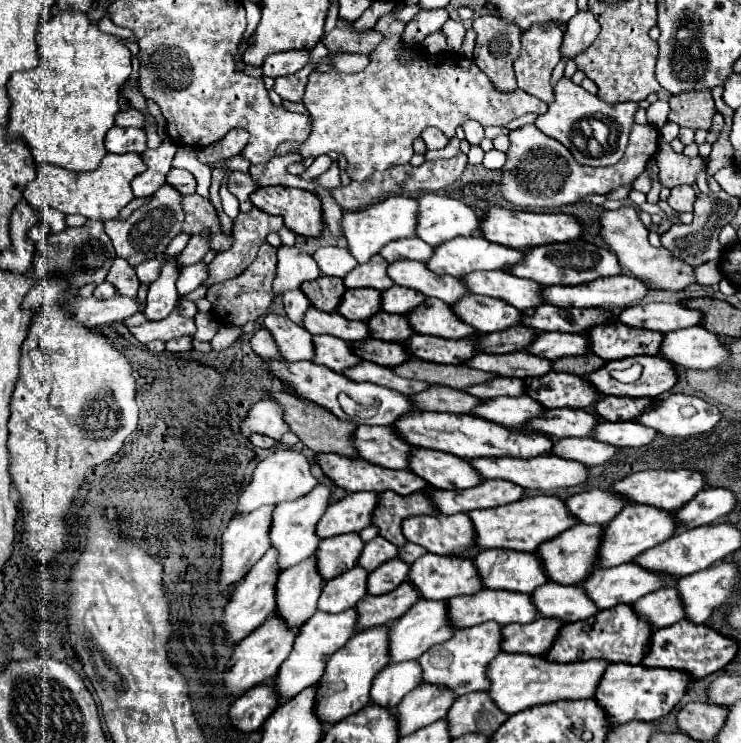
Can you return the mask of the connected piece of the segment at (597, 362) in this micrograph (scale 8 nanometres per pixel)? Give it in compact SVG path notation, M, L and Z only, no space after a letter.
M588 352L586 356L570 356L570 358L558 358L552 362L552 370L554 372L568 372L568 374L576 374L576 376L588 376L592 372L596 372L600 366L604 366L606 362L600 360L600 356Z

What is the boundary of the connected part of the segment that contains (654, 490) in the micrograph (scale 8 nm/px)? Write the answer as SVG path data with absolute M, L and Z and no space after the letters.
M678 468L678 470L644 470L644 472L630 474L628 478L616 482L614 490L618 494L626 496L632 504L650 504L650 506L660 506L664 510L676 512L706 486L708 486L708 482L706 482L704 472L700 472L696 468Z

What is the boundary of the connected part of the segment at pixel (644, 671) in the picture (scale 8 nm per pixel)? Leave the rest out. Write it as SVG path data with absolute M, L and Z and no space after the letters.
M610 664L600 680L600 686L594 694L598 704L610 716L614 726L626 724L630 720L658 720L672 712L672 708L682 700L688 692L692 678L682 670L668 670L668 668L648 668L642 664Z

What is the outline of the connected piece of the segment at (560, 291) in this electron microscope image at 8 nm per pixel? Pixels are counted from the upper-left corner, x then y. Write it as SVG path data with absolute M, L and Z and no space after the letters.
M612 276L580 286L548 286L544 298L548 304L560 308L598 308L606 304L632 306L644 300L648 288L634 276Z

